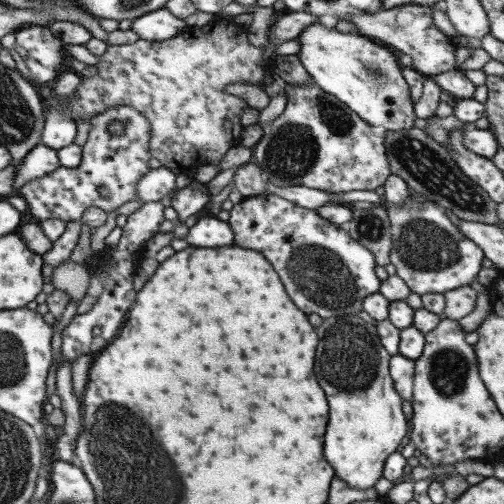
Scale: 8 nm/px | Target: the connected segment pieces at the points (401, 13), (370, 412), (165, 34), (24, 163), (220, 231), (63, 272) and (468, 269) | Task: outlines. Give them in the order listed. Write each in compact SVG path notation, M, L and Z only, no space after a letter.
M402 5L374 14L349 16L346 20L356 25L358 34L388 45L401 54L414 70L425 76L431 78L456 68L457 44L433 23L433 10L429 5Z
M357 314L330 317L328 320L324 319L324 322L316 328L316 332L318 332L320 342L318 342L318 348L316 348L316 366L314 366L314 370L316 370L316 378L318 378L320 386L322 386L324 392L326 392L328 404L330 404L330 422L328 422L328 428L326 428L324 456L326 456L326 460L330 462L330 466L336 470L336 476L338 476L338 478L342 478L344 482L348 482L348 486L352 486L352 488L366 490L367 488L373 487L376 482L379 481L379 478L383 477L384 463L386 462L386 459L390 454L398 450L400 442L404 440L404 436L410 431L410 422L408 422L402 411L402 398L395 389L392 378L390 378L389 360L391 354L388 354L387 350L382 346L381 338L377 333L377 328L364 321Z
M165 6L133 19L131 29L145 41L163 41L184 31L187 22L176 18Z
M38 143L24 158L16 163L15 181L13 190L16 193L21 186L34 180L50 174L61 165L57 151Z
M202 217L194 228L190 228L188 242L202 248L216 248L216 246L232 246L234 231L228 226L228 221L218 217Z
M66 259L59 264L50 277L54 288L67 292L70 305L79 304L87 293L90 280L90 270L81 264L76 264L72 259Z
M411 196L404 205L383 202L391 222L392 250L389 259L411 292L444 294L470 285L482 268L485 254L454 225L445 209L432 201L418 202Z

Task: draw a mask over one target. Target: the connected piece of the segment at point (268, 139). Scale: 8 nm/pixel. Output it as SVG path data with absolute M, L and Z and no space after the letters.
M315 83L290 85L285 89L288 100L286 109L252 148L253 161L262 174L262 179L276 186L307 186L330 194L350 190L376 190L391 174L385 151L384 137L373 126L361 120L344 102L328 94Z

